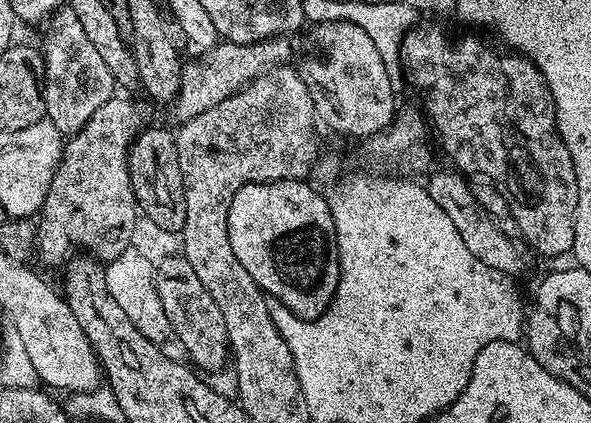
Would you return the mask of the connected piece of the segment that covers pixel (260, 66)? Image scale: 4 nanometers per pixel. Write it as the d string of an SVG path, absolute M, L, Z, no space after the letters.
M277 36L264 39L263 42L230 43L218 42L210 51L200 52L196 57L184 64L181 69L181 80L177 90L175 108L177 107L178 120L184 121L211 109L241 90L255 77L269 71L273 67L288 64L293 51L292 40L286 36Z

